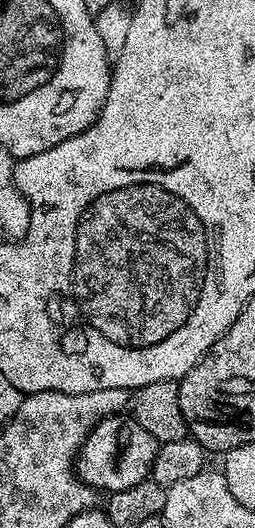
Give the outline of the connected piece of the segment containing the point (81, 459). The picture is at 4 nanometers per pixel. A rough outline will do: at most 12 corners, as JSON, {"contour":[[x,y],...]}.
{"contour":[[131,417],[100,421],[74,471],[99,492],[149,478],[159,441]]}

